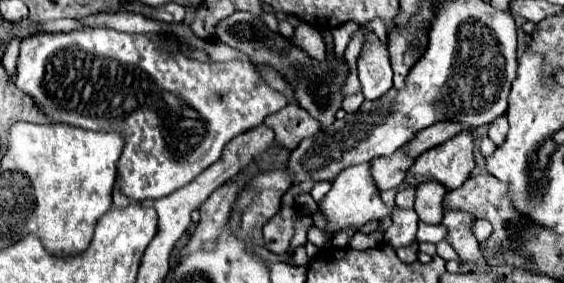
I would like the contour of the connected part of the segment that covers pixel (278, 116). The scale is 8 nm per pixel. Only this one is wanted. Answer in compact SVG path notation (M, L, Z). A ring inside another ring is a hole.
M286 105L282 111L268 115L264 119L266 125L270 125L276 133L276 141L282 143L286 149L296 149L302 139L320 133L322 125L316 121L308 111L304 111L300 105Z

